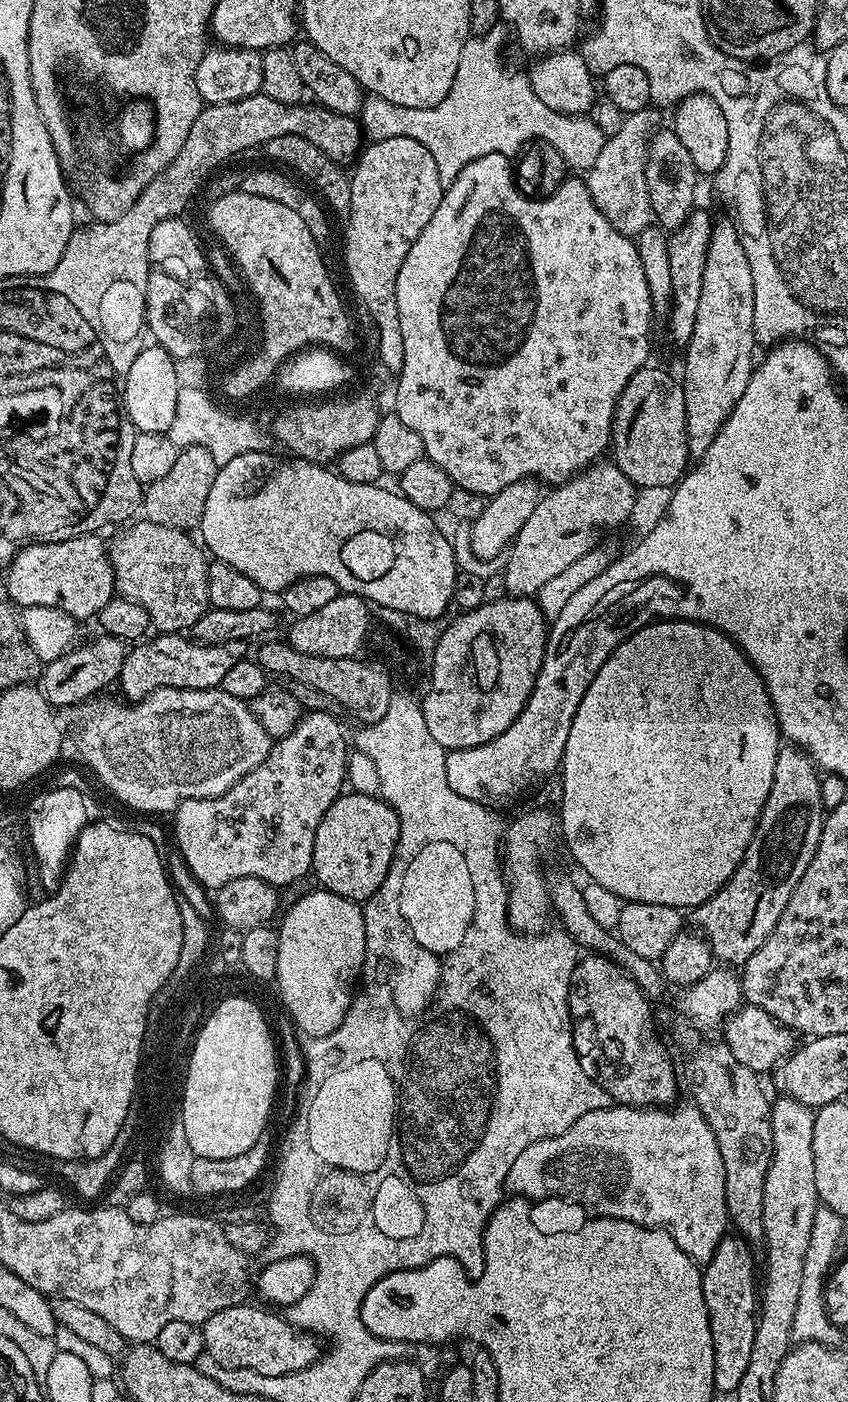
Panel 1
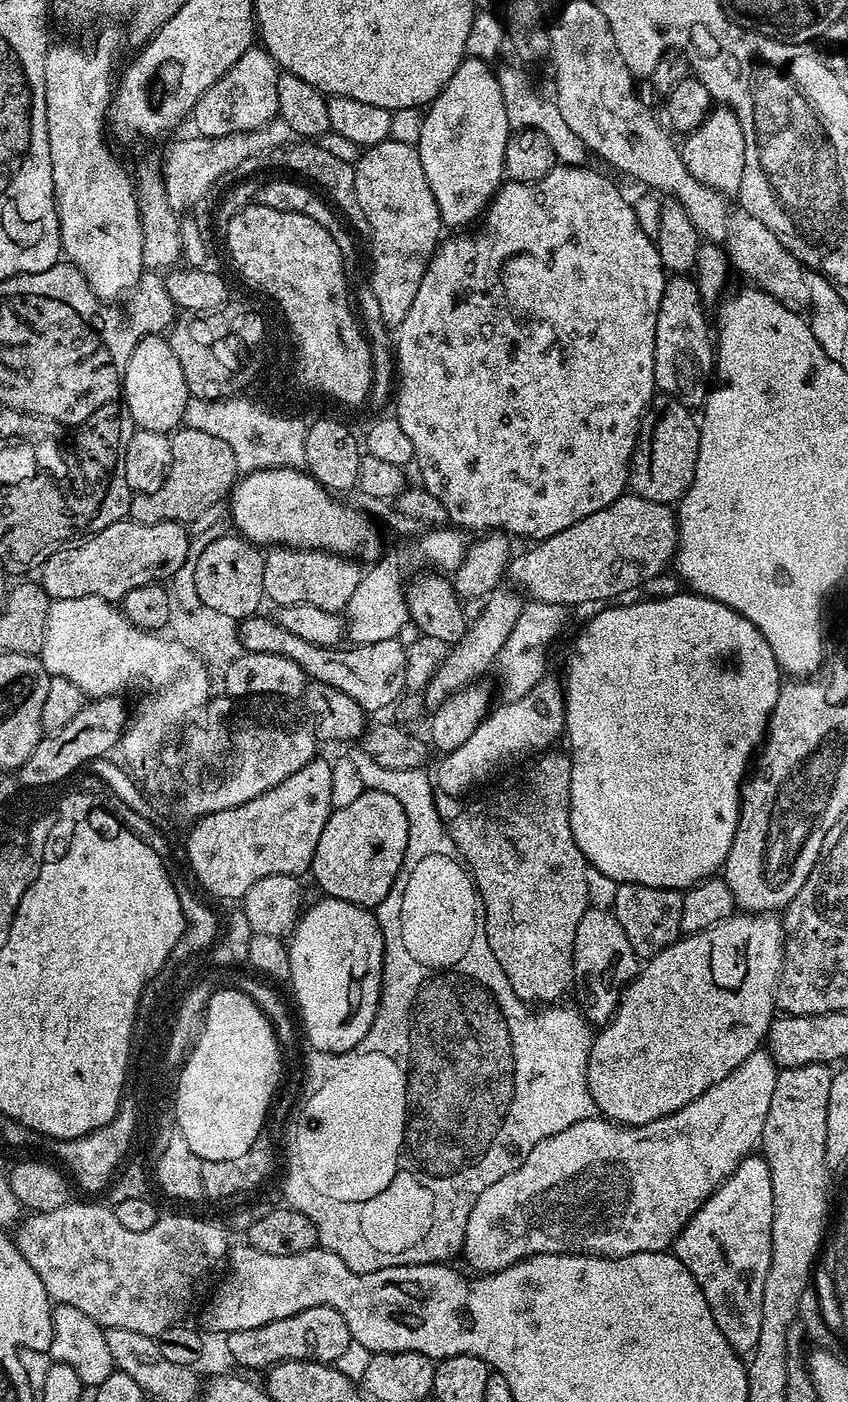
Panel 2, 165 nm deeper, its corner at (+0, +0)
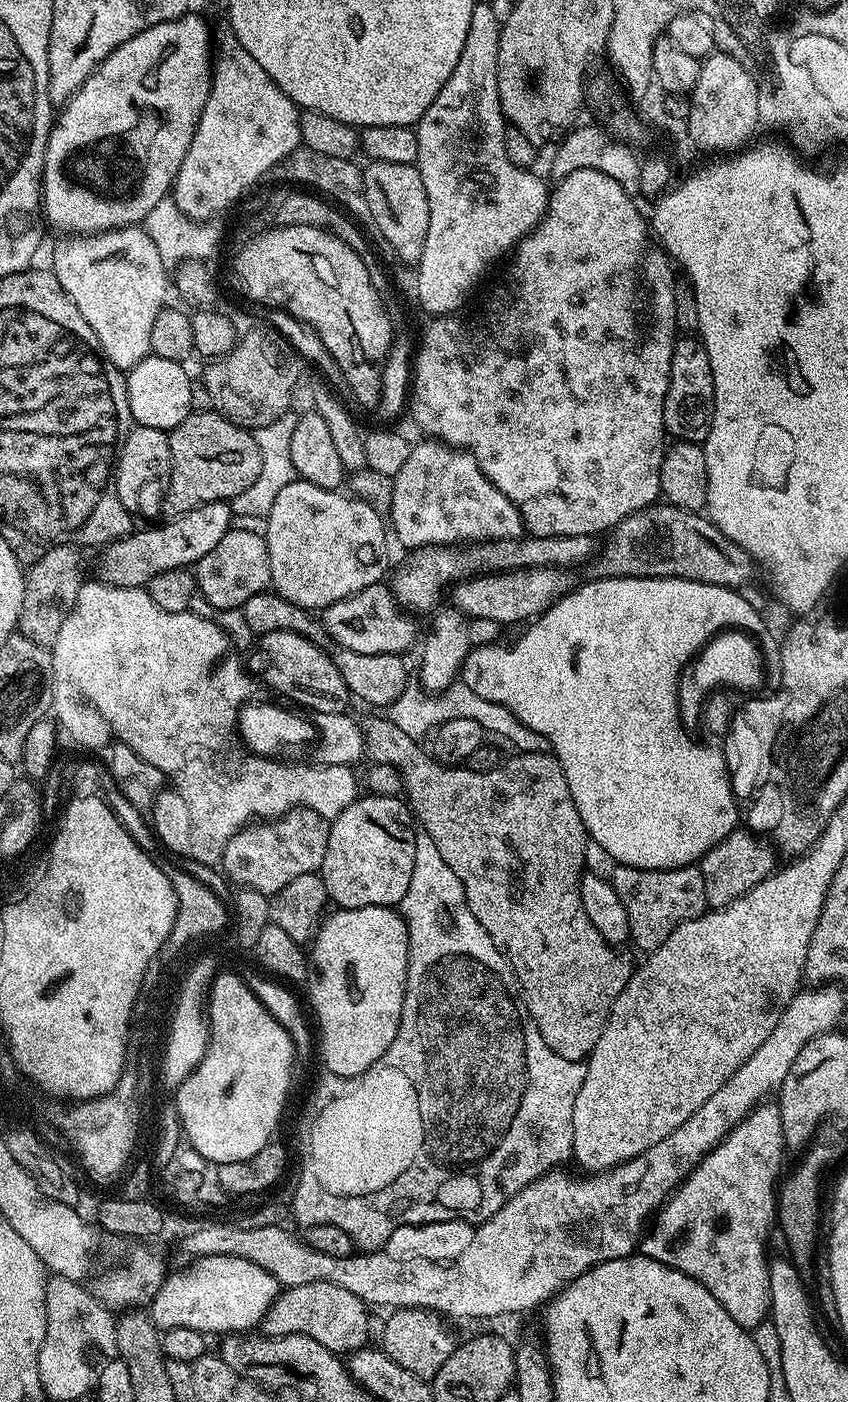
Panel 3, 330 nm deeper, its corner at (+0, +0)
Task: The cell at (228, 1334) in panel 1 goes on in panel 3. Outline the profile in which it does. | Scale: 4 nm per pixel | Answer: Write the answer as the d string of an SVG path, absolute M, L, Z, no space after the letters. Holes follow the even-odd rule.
M306 1282L302 1286L285 1287L260 1319L258 1328L265 1336L309 1336L322 1342L326 1350L351 1354L369 1343L367 1311L364 1301L350 1294L350 1290L342 1290L342 1286L334 1286L334 1282Z

